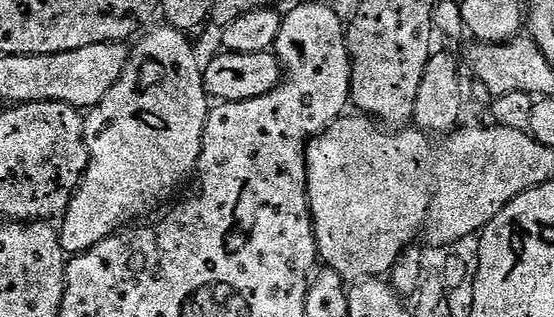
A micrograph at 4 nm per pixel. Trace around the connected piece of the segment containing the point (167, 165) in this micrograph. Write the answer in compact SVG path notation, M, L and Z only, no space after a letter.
M168 24L140 35L141 43L132 47L123 76L103 96L99 105L84 115L85 143L89 153L87 172L81 178L69 207L59 222L61 247L66 255L81 254L95 244L110 238L122 228L149 214L185 177L197 169L201 155L205 121L209 118L211 99L205 92L202 63L182 31Z

